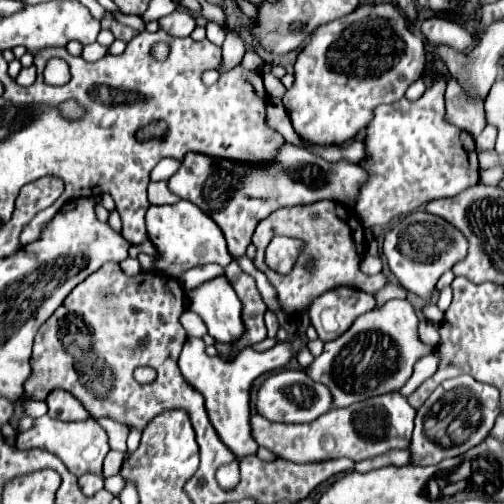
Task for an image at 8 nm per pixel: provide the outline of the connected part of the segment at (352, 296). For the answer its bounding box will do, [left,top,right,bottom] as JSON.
[310,287,376,341]

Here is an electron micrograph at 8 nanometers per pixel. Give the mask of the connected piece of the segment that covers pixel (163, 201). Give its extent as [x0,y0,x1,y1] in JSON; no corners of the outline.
[148,181,180,205]

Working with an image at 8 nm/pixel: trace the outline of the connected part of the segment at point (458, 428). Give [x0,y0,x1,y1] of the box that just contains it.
[412,375,500,465]

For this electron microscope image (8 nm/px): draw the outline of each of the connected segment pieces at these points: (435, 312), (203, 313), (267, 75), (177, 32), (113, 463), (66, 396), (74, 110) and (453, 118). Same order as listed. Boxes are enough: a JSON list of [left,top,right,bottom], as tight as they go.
[[424,303,444,325],[186,275,244,343],[262,63,286,99],[158,11,196,37],[104,451,124,477],[48,389,88,421],[60,101,82,119],[446,77,486,138]]

